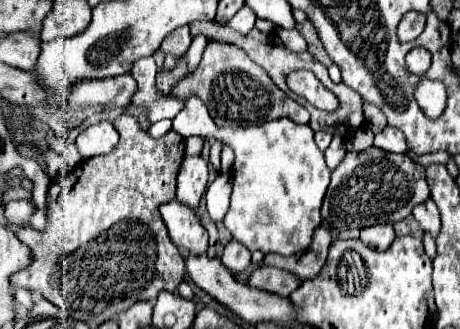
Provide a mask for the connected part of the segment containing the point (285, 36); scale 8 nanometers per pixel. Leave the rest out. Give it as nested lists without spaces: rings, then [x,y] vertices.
[[[277,26],[277,28],[275,28],[275,34],[279,36],[279,40],[281,40],[289,50],[293,50],[293,52],[303,52],[303,50],[307,50],[307,44],[305,44],[303,36],[301,36],[295,28],[293,28],[293,30],[285,30],[285,28]]]

